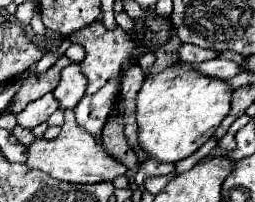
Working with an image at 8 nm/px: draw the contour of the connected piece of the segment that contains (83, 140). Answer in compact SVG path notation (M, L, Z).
M65 110L64 117L65 124L57 138L53 138L53 140L37 138L27 148L27 154L29 154L27 166L39 168L57 180L65 180L65 182L73 182L73 184L97 184L97 182L113 180L127 172L127 168L121 162L117 162L115 158L111 158L105 152L103 144L99 144L89 132L83 132L83 128L79 128L79 124L75 124L74 110Z

